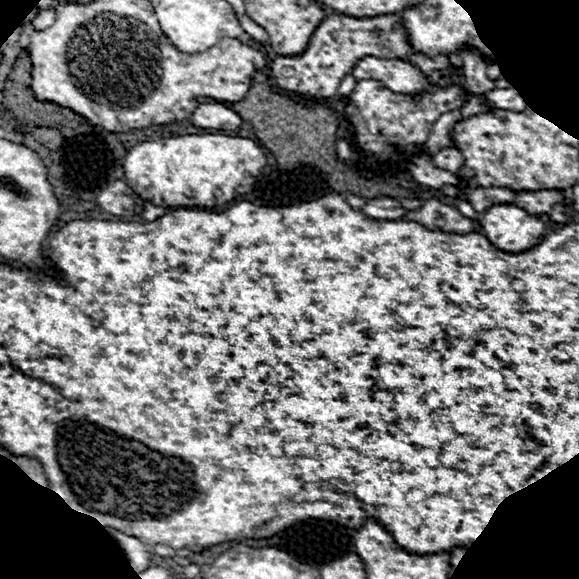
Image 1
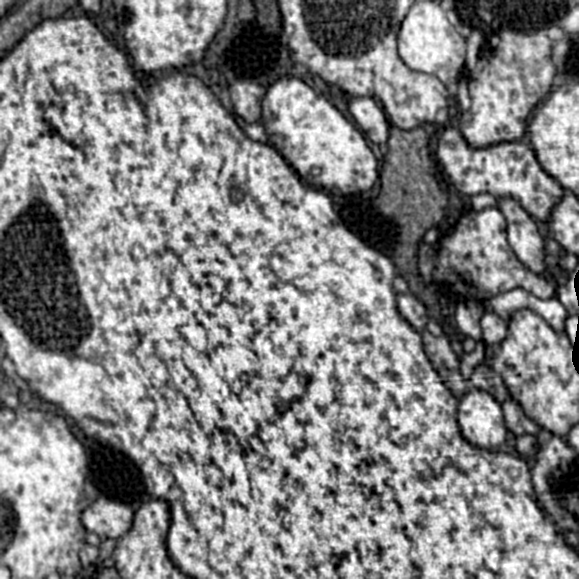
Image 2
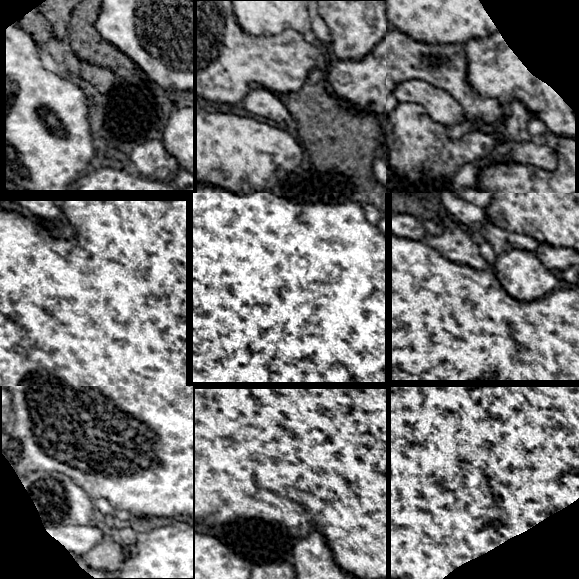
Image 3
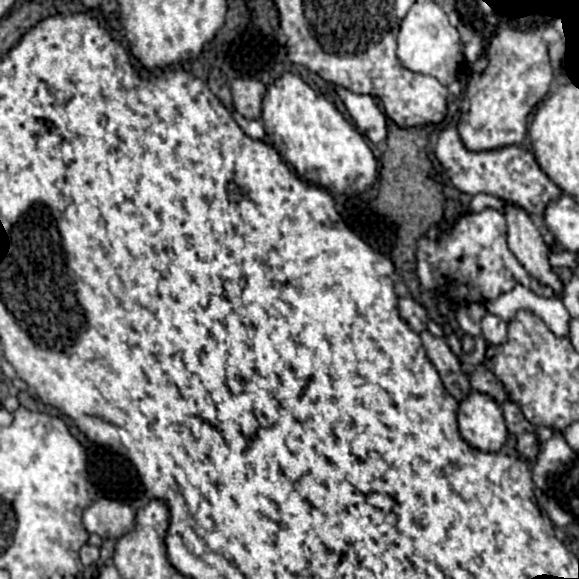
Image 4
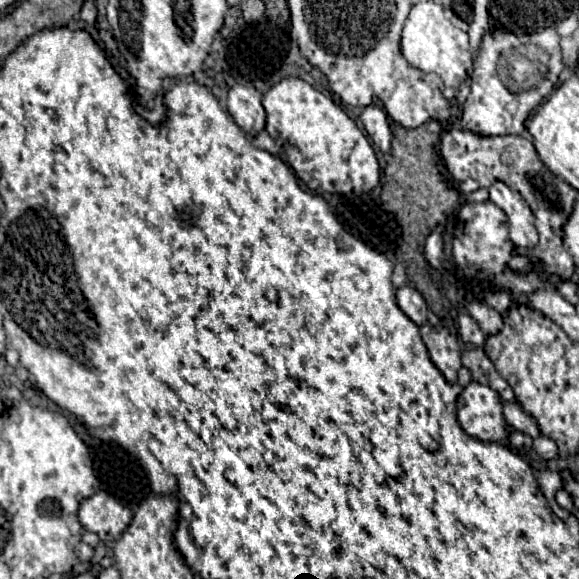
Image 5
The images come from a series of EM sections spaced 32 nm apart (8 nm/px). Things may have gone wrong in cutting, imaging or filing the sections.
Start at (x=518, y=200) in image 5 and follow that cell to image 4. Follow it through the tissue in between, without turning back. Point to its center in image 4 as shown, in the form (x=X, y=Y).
(x=526, y=243)

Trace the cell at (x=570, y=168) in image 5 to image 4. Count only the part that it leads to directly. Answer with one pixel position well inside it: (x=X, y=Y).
(x=578, y=135)

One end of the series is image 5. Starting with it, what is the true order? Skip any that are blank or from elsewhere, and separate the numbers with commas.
5, 3, 1, 2, 4

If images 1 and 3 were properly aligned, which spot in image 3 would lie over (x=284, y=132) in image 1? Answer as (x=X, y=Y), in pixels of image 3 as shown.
(x=325, y=136)

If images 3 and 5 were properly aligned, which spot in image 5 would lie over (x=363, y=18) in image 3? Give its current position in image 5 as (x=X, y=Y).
(x=504, y=107)

